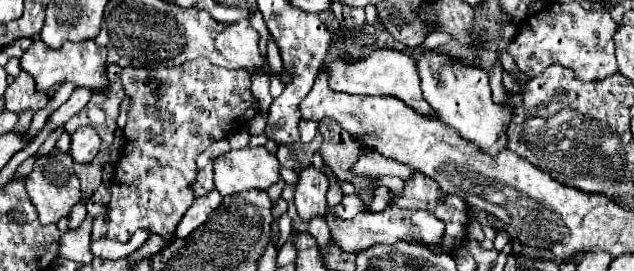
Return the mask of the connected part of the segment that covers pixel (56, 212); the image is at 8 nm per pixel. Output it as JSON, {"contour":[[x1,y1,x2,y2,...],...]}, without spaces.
{"contour":[[51,153,51,155,41,157,37,161,35,169,25,177,25,187,27,187,27,193,33,201,33,205,37,207,39,221,43,225,57,223,59,219,67,217,71,213,73,205,77,205,81,201,79,177,73,171,73,159,69,153]]}

